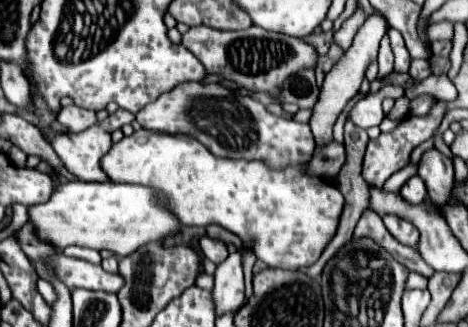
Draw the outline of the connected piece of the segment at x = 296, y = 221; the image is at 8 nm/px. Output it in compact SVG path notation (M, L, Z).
M138 129L130 137L124 137L120 143L114 143L112 149L102 157L102 171L106 171L112 183L136 183L146 185L152 191L162 193L162 201L176 211L182 225L206 227L218 223L228 231L240 235L242 241L254 239L254 253L268 267L280 269L302 269L316 263L334 237L338 229L338 219L344 207L344 197L338 187L324 183L320 177L308 177L302 169L306 165L286 167L282 171L272 171L262 161L246 159L222 159L212 155L200 141L188 135L166 135L148 129Z

